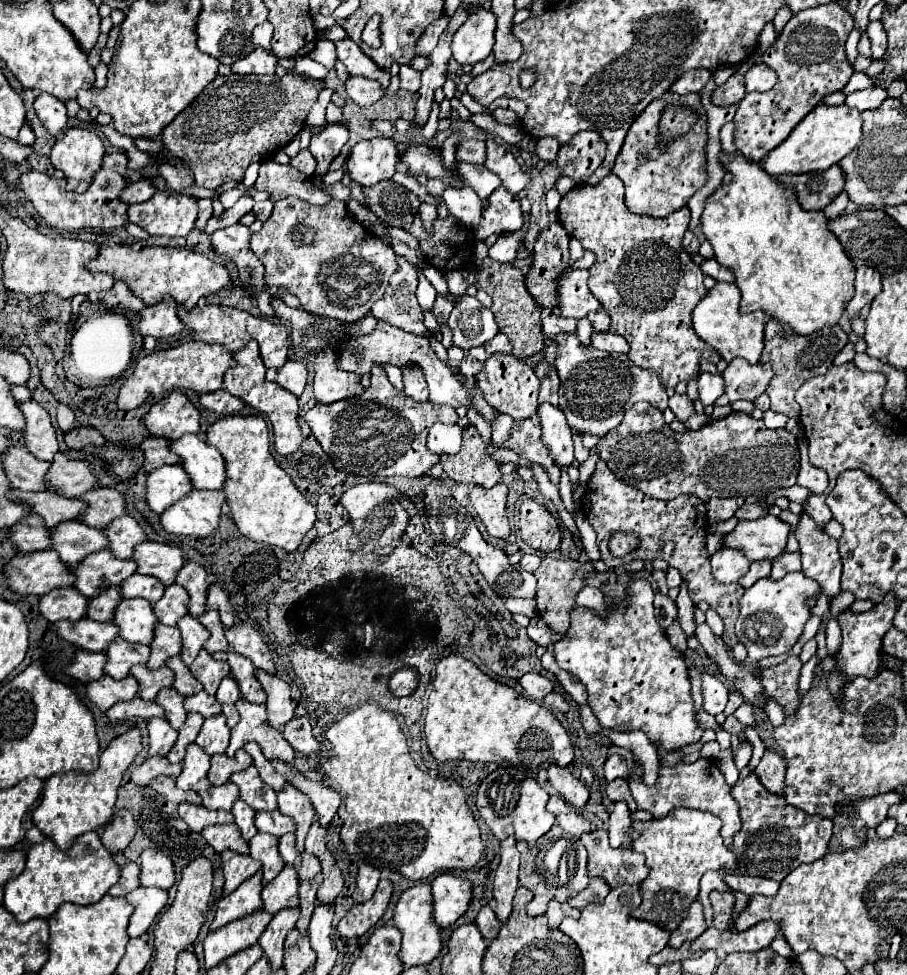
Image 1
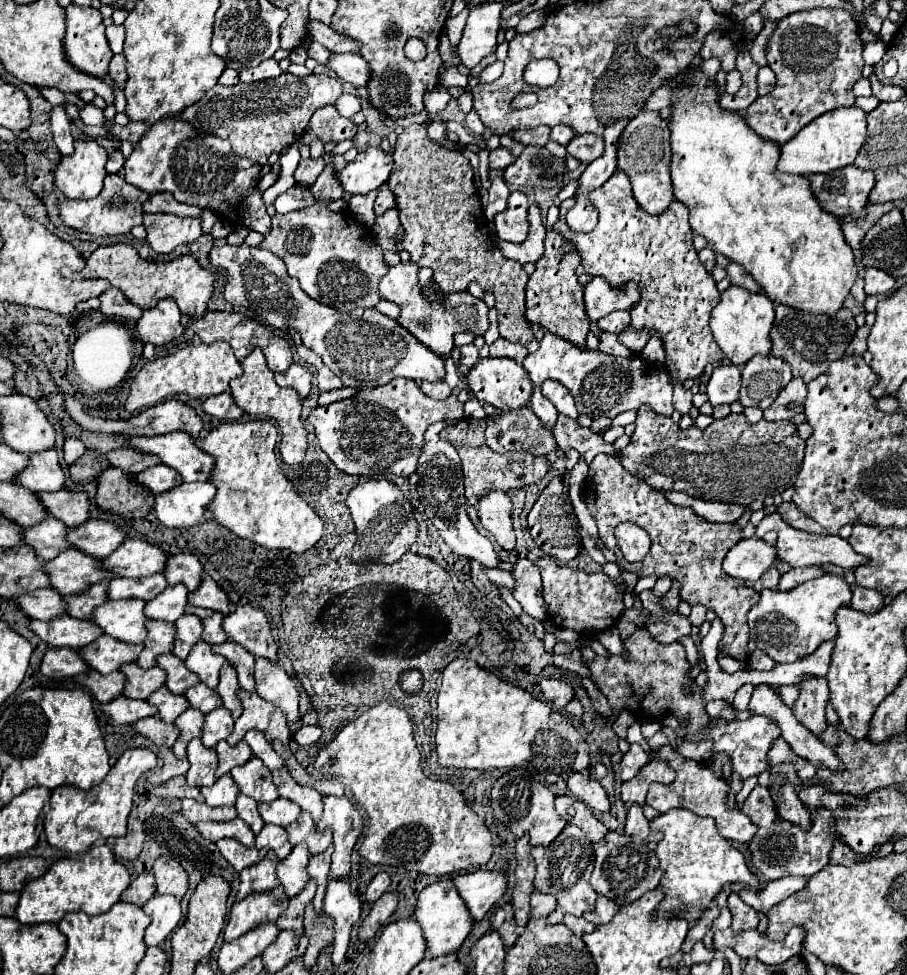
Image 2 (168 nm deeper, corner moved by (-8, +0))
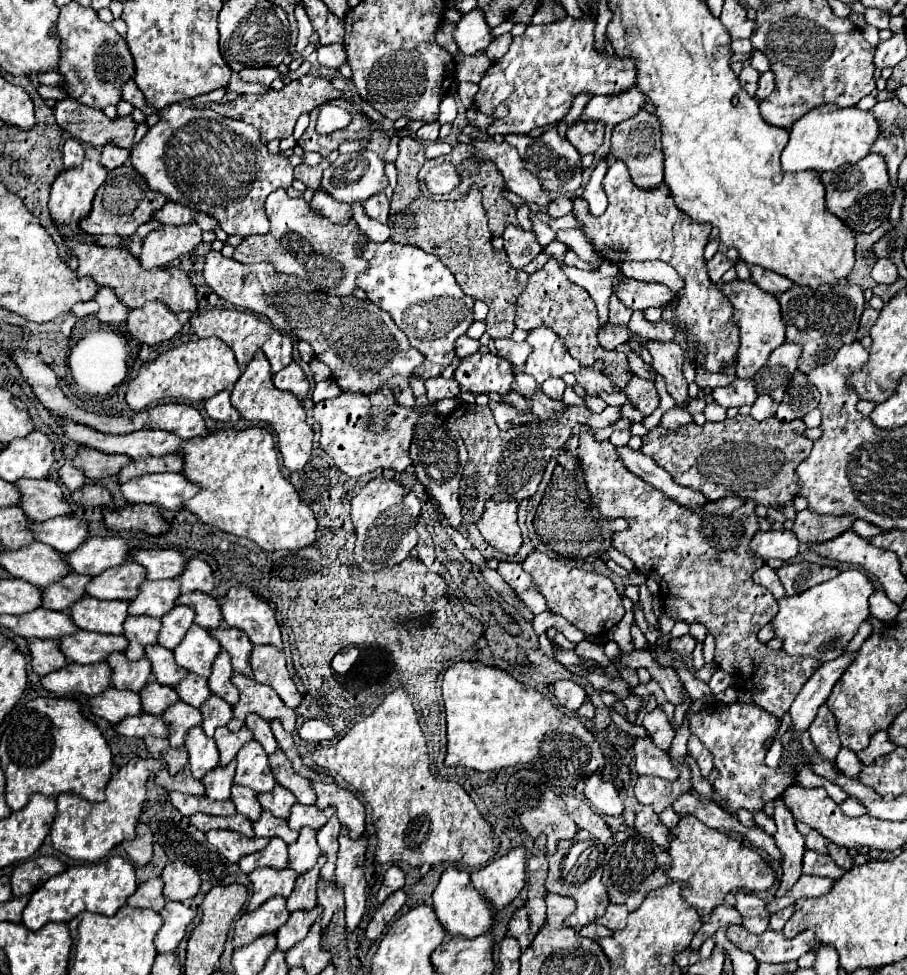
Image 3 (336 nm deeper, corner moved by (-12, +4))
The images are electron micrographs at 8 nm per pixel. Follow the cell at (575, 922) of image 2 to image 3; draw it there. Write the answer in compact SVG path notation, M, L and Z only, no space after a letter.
M590 923L590 925L584 925L582 929L578 929L578 933L582 937L590 937L590 939L596 939L596 937L606 937L610 933L610 929L604 929L602 925L598 923Z

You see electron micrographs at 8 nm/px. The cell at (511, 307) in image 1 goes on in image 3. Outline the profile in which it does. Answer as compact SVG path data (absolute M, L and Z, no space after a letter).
M406 135L400 139L398 147L398 185L390 201L388 217L388 227L392 229L390 239L396 243L416 245L426 253L440 257L440 261L456 275L456 281L462 287L462 291L472 295L474 299L482 299L490 307L486 319L486 333L492 339L510 337L516 329L516 305L518 297L526 287L528 275L522 269L508 265L508 255L504 253L504 249L492 247L492 233L486 225L486 213L482 207L482 195L478 187L472 185L470 191L458 201L426 201L418 181L418 171L422 163L426 163L424 141Z

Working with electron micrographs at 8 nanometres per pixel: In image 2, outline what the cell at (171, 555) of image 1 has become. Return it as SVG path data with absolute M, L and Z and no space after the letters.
M124 539L122 545L100 561L102 569L116 573L116 577L148 577L164 571L164 559L168 555L148 541Z

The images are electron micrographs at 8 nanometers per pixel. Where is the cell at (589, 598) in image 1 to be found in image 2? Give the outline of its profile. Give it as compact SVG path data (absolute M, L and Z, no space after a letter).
M610 627L608 633L600 633L598 635L598 641L612 653L612 655L624 655L626 657L626 649L622 645L622 639L620 639L620 633L616 627Z

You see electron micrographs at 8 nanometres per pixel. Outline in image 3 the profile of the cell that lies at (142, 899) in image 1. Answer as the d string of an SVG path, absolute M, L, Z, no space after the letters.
M166 901L160 915L164 919L164 925L162 925L160 933L156 935L154 945L160 953L168 953L168 951L174 951L178 947L178 943L182 941L182 937L186 933L188 923L192 921L192 917L196 913L180 901Z

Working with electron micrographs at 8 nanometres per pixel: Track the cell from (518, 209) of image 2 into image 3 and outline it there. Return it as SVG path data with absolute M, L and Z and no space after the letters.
M506 225L502 237L504 237L504 249L508 253L508 261L514 267L528 265L542 251L532 231L524 231L520 227Z

